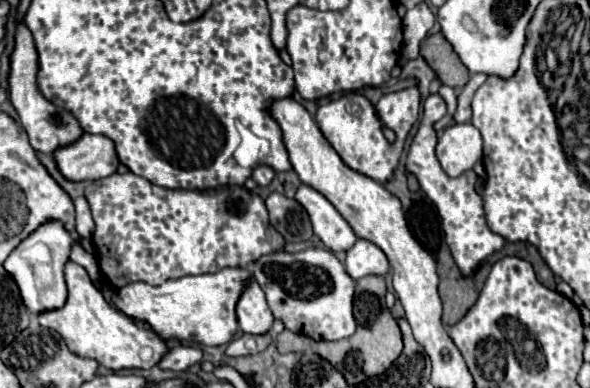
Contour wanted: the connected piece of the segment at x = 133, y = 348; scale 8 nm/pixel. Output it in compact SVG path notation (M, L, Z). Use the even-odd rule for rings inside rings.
M76 262L66 264L66 284L68 284L68 300L64 308L42 312L38 314L38 320L44 328L62 334L66 346L74 354L82 358L94 358L98 364L110 370L124 370L124 368L148 370L166 356L166 352L170 350L166 346L166 340L158 338L158 334L154 334L152 330L136 326L134 322L130 322L130 318L126 318L126 314L112 308L104 300L102 292L98 292L92 286L88 272Z

